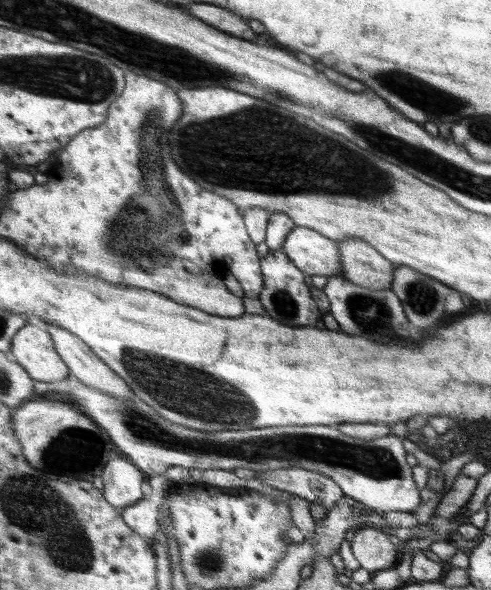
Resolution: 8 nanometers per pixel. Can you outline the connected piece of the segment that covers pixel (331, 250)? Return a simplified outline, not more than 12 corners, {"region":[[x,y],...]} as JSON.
{"region":[[296,226],[281,251],[308,275],[342,277],[338,243]]}

